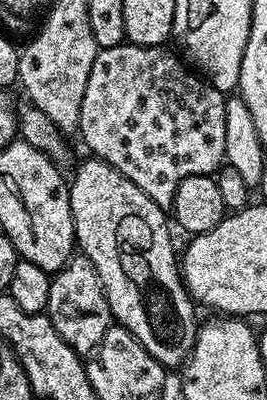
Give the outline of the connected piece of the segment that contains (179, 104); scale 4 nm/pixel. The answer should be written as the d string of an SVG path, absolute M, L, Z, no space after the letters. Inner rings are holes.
M129 44L99 50L92 72L88 72L88 88L84 88L77 128L77 133L82 134L83 144L90 149L93 157L112 164L116 172L128 176L128 180L132 180L144 196L163 208L173 207L176 188L180 188L188 176L213 175L226 157L224 104L227 95L195 73L171 50L166 46Z

